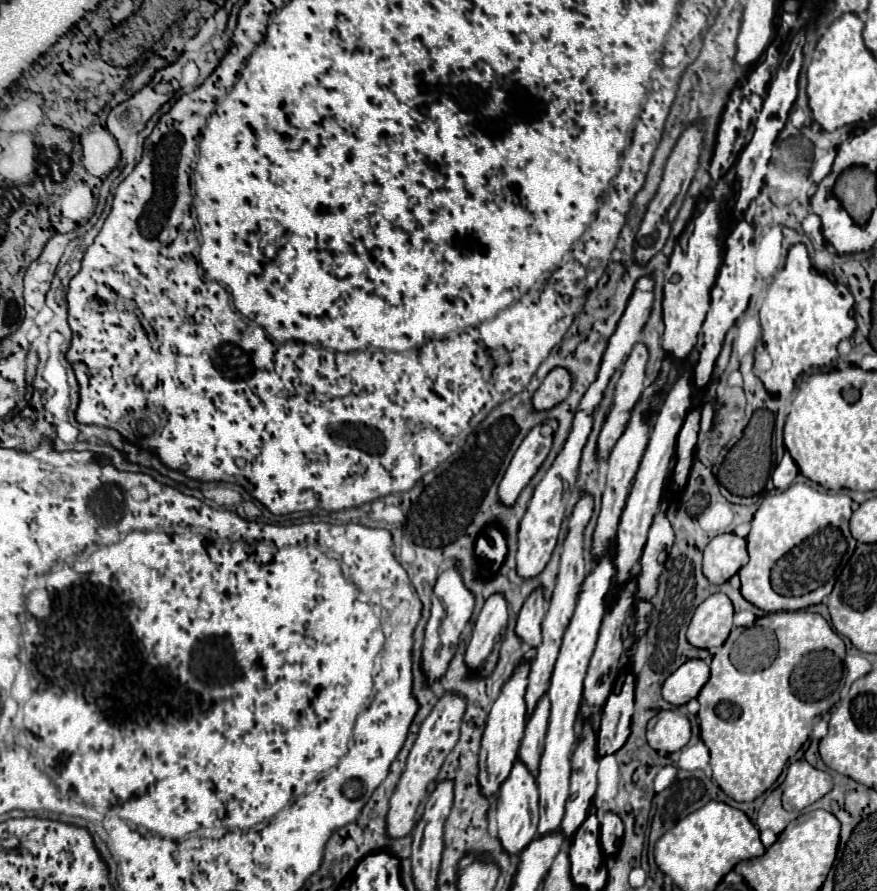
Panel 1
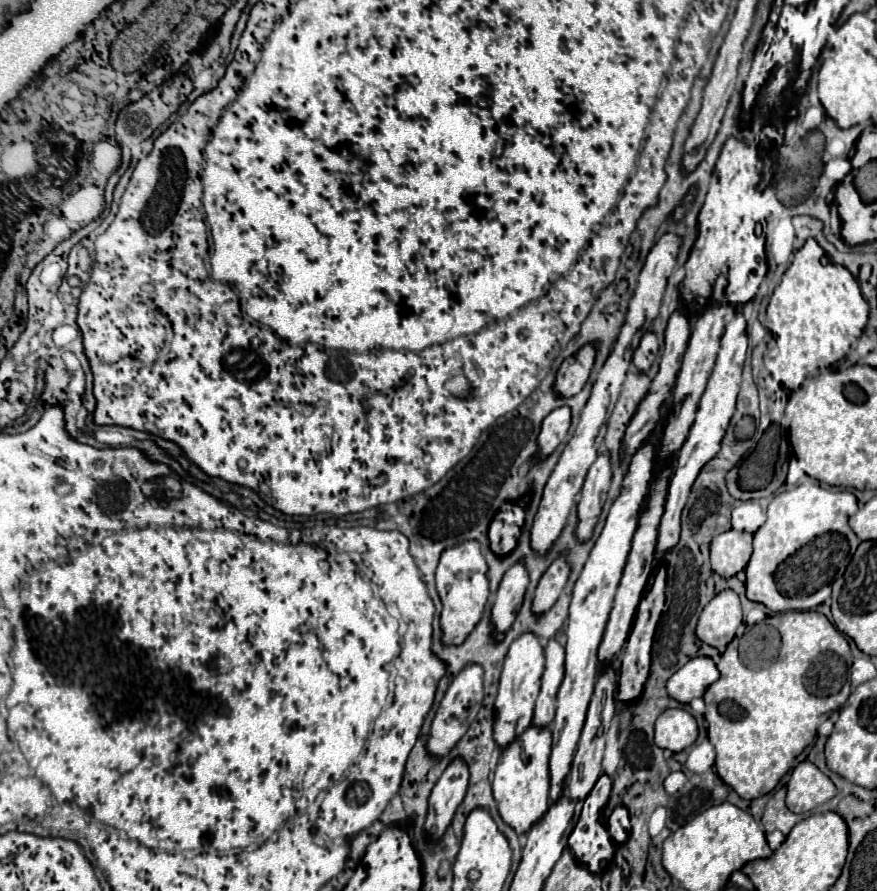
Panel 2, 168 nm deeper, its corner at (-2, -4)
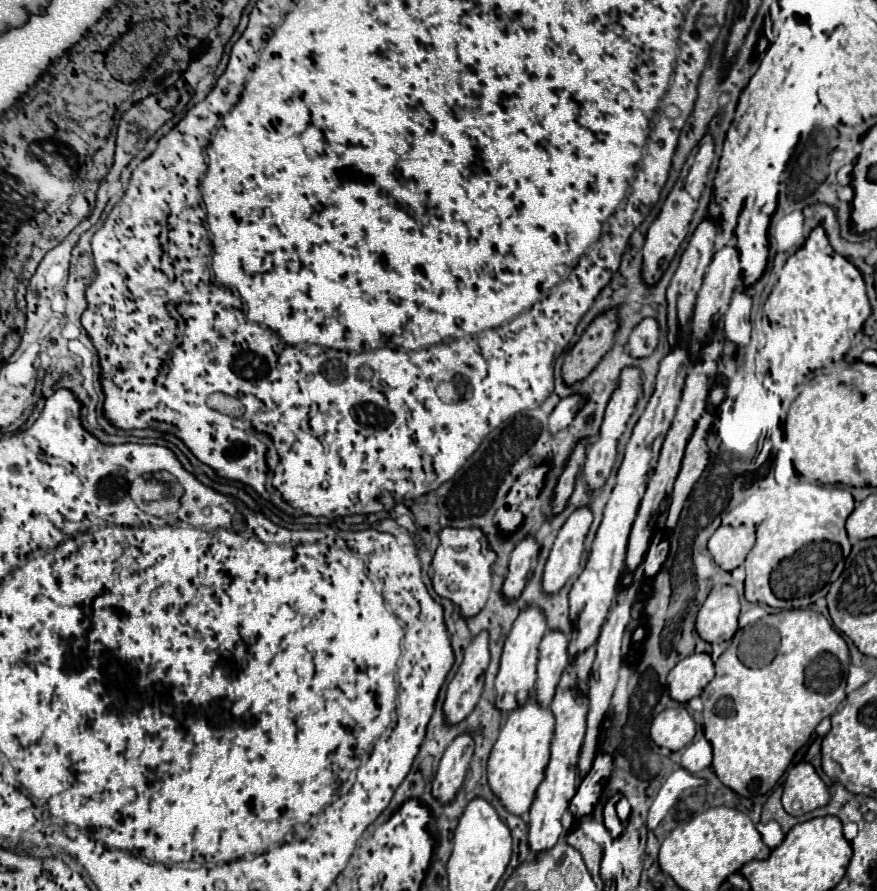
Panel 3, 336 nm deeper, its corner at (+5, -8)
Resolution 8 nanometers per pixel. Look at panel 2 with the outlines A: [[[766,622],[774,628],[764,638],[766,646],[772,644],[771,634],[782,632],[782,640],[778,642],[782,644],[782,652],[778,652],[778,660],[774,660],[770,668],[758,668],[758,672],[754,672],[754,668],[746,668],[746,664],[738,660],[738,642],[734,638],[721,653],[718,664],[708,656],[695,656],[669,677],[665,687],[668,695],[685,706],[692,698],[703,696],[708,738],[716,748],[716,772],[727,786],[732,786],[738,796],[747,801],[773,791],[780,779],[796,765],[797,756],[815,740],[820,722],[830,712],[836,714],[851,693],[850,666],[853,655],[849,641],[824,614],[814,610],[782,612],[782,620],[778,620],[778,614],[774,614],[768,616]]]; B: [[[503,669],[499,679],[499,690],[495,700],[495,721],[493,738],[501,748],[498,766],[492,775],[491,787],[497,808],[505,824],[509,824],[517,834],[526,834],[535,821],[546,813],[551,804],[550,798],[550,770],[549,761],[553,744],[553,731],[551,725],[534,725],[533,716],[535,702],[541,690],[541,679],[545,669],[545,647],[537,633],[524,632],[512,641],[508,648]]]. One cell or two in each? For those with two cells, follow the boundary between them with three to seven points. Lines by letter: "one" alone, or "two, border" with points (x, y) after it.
A: two, border (717, 664), (716, 667), (719, 675), (705, 690), (703, 696)
B: two, border (533, 723), (529, 724), (512, 740), (500, 747)

